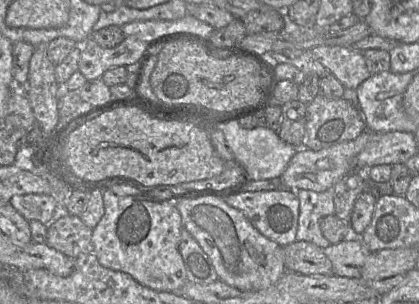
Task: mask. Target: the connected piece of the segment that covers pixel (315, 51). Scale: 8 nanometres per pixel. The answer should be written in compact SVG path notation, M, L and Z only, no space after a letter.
M318 46L311 49L310 54L344 88L356 90L362 82L371 77L362 51L351 47Z

